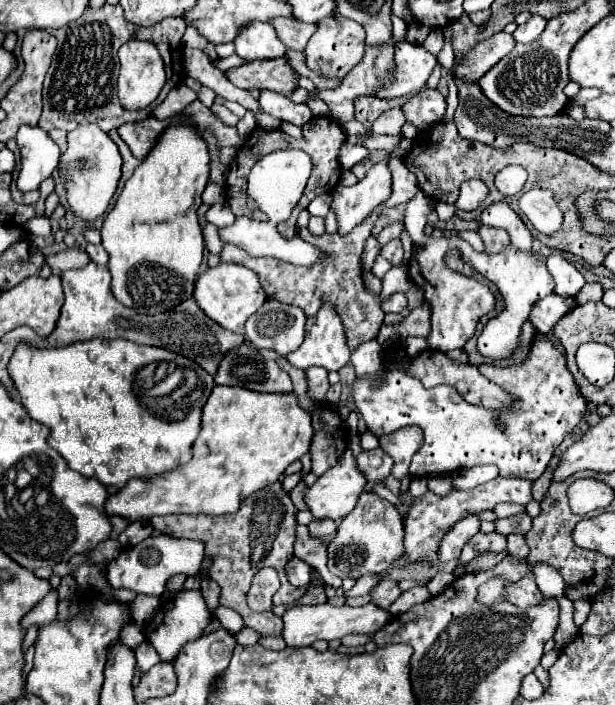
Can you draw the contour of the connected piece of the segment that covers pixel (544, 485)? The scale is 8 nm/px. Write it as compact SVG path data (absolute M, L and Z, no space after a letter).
M553 457L551 459L551 463L549 463L549 469L533 483L533 499L535 501L541 501L541 499L545 499L545 495L547 495L547 489L549 489L549 485L551 485L551 477L553 477L553 471L555 471L555 467L557 467L557 457Z

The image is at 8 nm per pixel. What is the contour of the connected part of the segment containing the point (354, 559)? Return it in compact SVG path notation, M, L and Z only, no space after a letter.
M363 491L357 507L347 517L343 517L343 521L337 527L335 537L327 545L327 557L329 557L327 567L333 575L337 575L341 579L359 579L363 573L383 573L383 571L387 571L391 567L391 563L395 559L399 559L401 555L403 555L403 519L401 519L397 507L393 503L381 499L373 491Z

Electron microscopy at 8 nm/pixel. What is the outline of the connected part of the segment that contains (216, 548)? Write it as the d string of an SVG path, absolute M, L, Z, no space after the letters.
M275 481L269 487L263 487L255 495L249 495L241 509L235 515L167 515L167 517L153 517L149 523L159 533L173 533L175 537L185 539L199 539L205 541L205 553L213 555L213 565L209 569L209 575L217 585L221 587L221 605L237 611L243 617L245 627L255 629L263 637L281 637L283 621L277 615L267 613L255 613L247 607L247 591L251 587L253 575L263 567L275 567L281 577L281 589L275 593L273 603L275 605L289 605L297 599L301 599L307 587L291 587L291 583L285 577L285 563L293 555L293 541L295 541L295 505L289 499L289 493L281 489L281 483Z

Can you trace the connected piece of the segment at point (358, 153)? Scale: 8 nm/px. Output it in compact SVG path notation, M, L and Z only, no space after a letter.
M343 143L339 149L339 163L343 169L351 169L353 165L357 165L359 161L363 161L369 155L369 151L361 145L351 145L351 143Z

